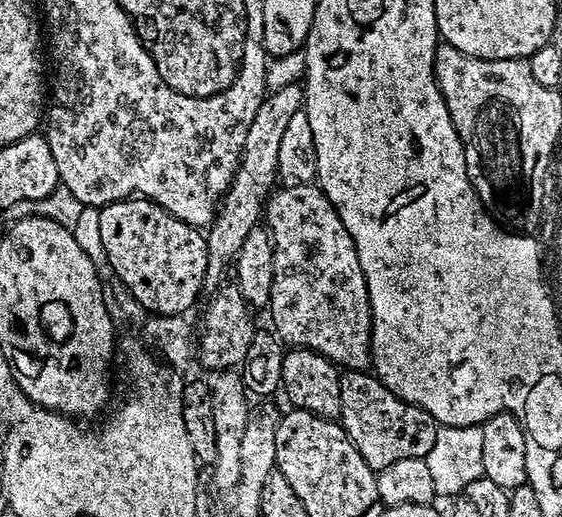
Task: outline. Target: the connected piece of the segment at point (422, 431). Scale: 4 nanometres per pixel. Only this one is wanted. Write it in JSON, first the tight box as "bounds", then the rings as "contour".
{"bounds":[338,370,440,474],"contour":[[[347,370],[340,375],[341,410],[338,419],[353,446],[377,474],[405,458],[426,458],[437,442],[440,425],[416,404],[394,396],[380,377],[367,370]]]}

